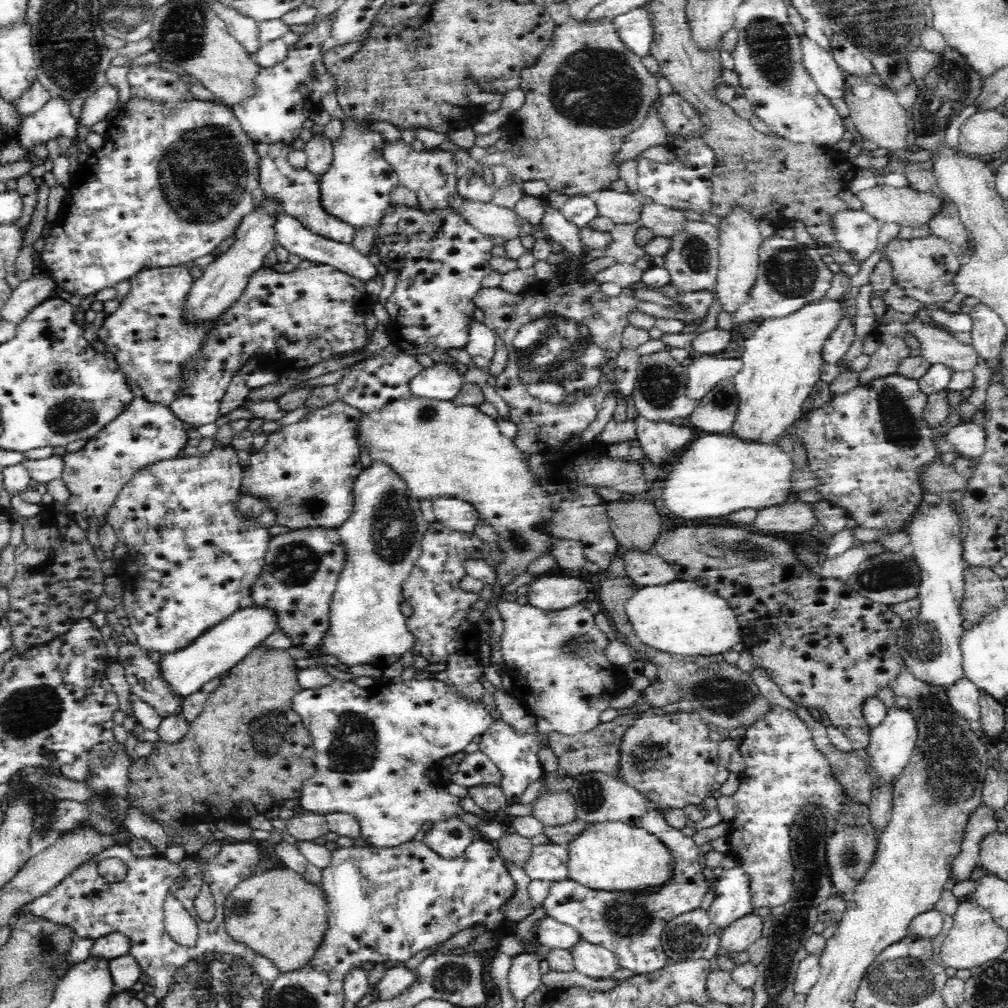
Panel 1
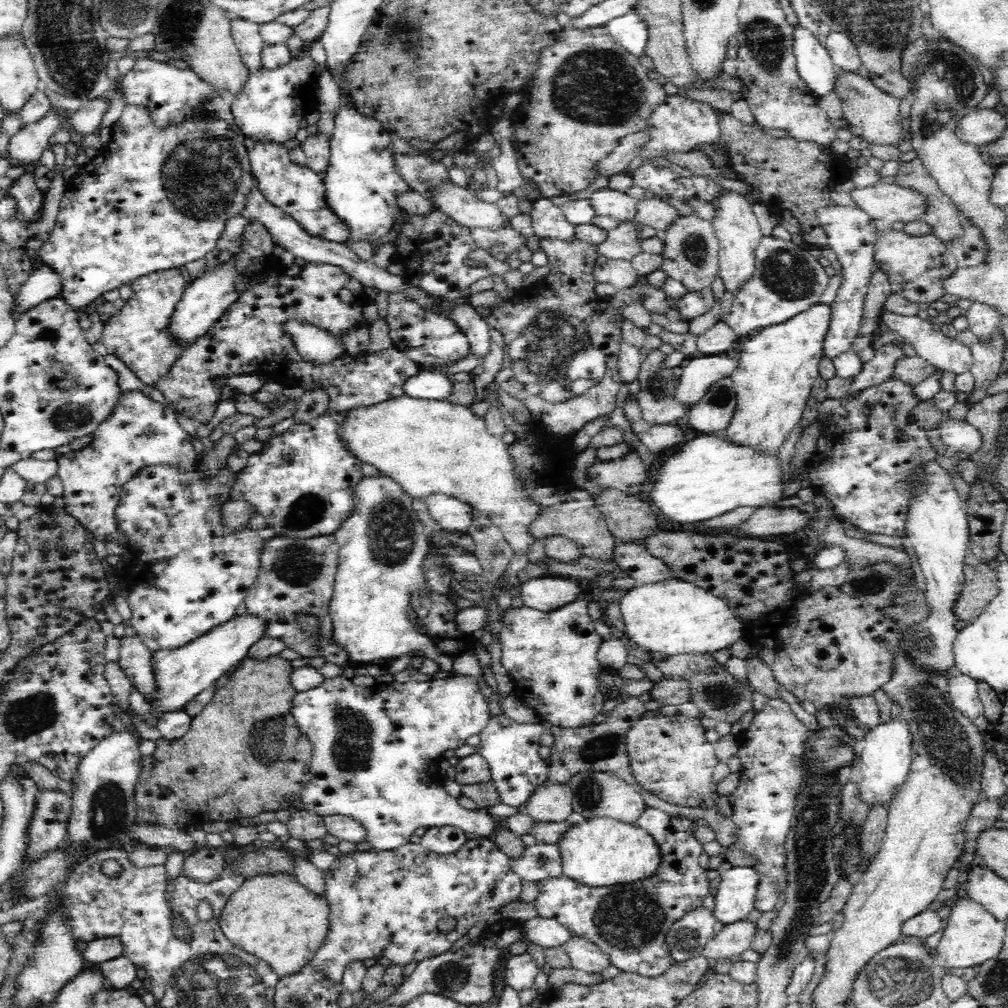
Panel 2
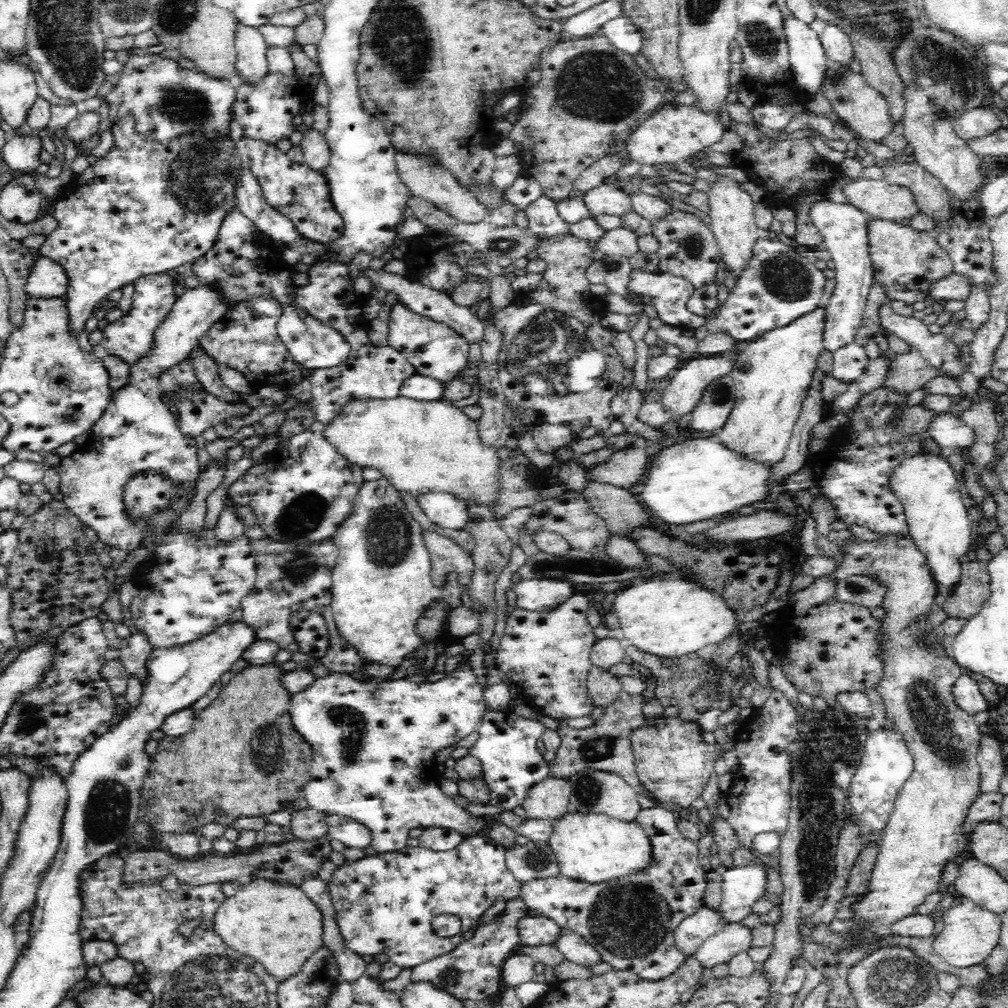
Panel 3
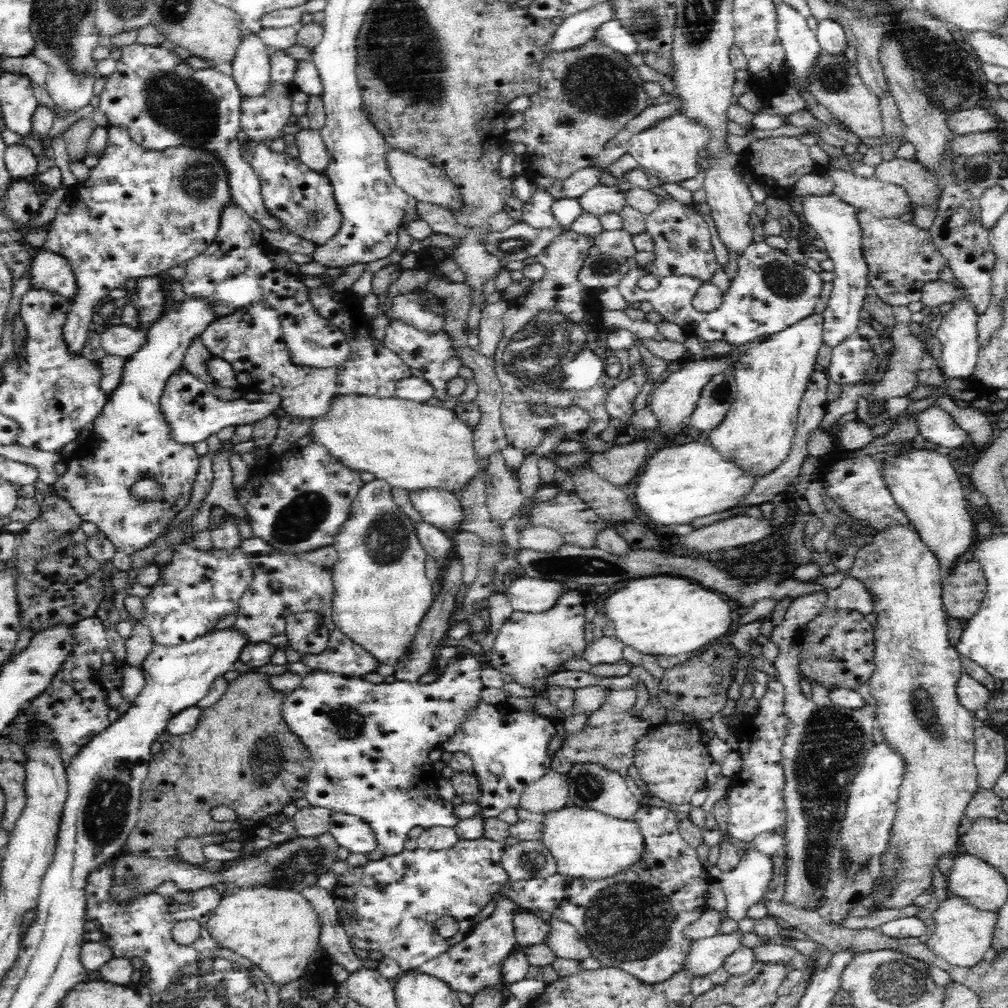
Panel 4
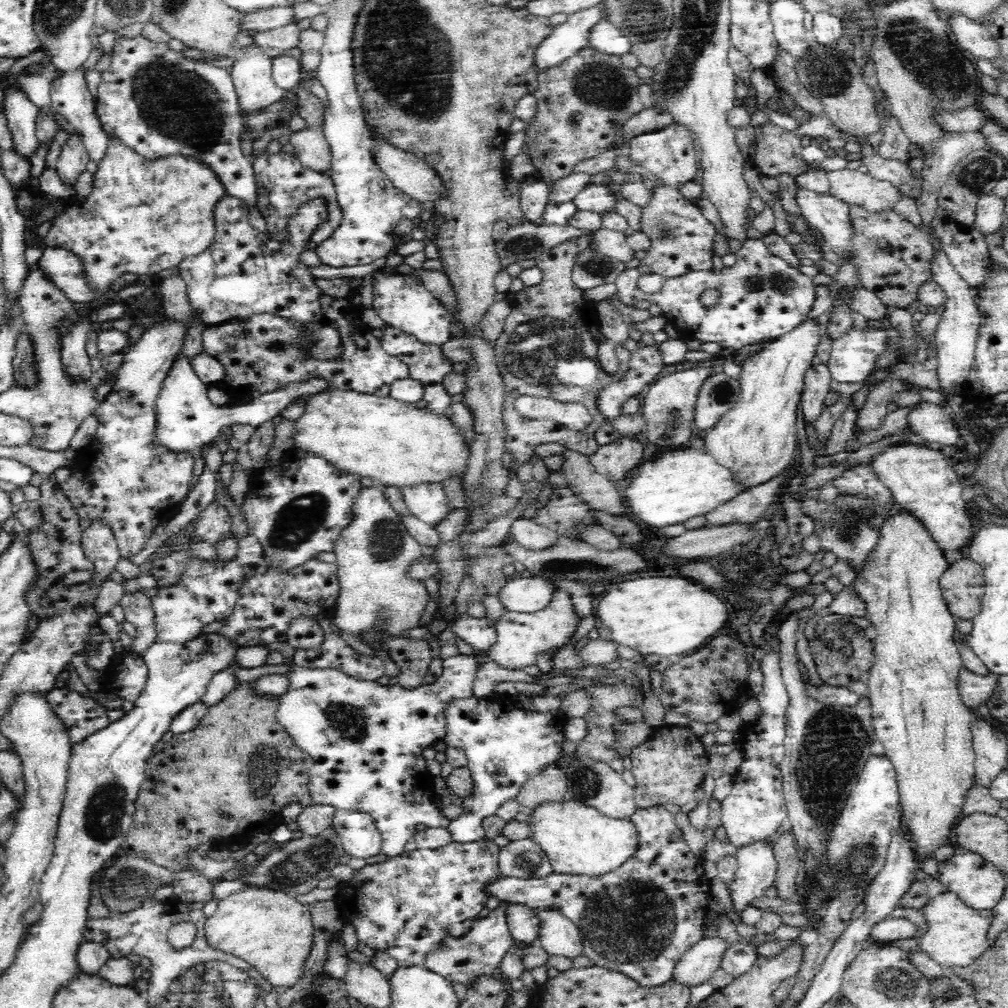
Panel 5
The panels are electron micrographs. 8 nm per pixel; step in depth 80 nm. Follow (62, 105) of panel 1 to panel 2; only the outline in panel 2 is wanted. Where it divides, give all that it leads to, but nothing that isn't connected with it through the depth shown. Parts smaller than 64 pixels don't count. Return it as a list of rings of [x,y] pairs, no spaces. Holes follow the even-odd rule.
[[[51,106],[43,117],[33,123],[24,123],[10,138],[6,152],[10,155],[8,160],[12,166],[18,165],[31,170],[39,164],[42,152],[50,147],[48,140],[58,130],[68,130],[70,141],[80,146],[85,136],[70,128],[70,119],[62,119],[58,112],[60,107]]]

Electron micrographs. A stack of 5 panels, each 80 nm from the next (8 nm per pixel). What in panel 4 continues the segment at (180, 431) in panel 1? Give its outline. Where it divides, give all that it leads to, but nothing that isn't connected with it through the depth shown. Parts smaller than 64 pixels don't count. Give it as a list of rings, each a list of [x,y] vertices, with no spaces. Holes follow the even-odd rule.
[[[185,296],[181,305],[175,306],[162,318],[159,318],[147,330],[146,340],[126,359],[122,368],[122,380],[107,396],[106,404],[93,420],[91,432],[85,442],[80,444],[76,454],[68,457],[66,472],[52,486],[56,495],[64,498],[84,522],[96,524],[99,532],[106,534],[118,552],[134,554],[146,548],[164,532],[164,528],[178,517],[190,503],[194,483],[199,472],[199,456],[196,448],[190,444],[177,444],[166,421],[166,415],[160,409],[160,398],[166,382],[180,366],[183,366],[184,354],[192,338],[201,336],[206,327],[215,321],[214,312],[206,299]],[[143,478],[152,478],[164,487],[162,501],[142,501],[130,495],[130,487]]]

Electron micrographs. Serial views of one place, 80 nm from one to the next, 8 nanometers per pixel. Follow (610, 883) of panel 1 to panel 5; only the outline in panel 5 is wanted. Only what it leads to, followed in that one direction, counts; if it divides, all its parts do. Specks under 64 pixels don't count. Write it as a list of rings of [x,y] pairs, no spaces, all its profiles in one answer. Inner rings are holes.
[[[543,801],[531,814],[530,839],[550,859],[554,873],[602,876],[624,864],[638,848],[638,835],[630,819],[606,816],[580,801]]]

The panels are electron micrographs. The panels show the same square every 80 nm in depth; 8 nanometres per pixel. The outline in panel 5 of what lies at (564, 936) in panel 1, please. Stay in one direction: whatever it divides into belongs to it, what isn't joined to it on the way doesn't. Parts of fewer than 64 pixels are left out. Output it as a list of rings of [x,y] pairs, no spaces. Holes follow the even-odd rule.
[[[508,902],[507,924],[515,942],[528,946],[539,940],[539,919],[535,910],[524,904]]]

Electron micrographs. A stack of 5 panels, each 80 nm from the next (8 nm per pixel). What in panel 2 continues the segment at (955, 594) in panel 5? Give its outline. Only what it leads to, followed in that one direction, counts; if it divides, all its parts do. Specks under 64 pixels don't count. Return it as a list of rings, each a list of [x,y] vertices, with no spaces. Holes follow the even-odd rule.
[[[984,562],[976,566],[965,565],[963,571],[965,580],[962,592],[951,610],[958,618],[970,623],[997,596],[998,579],[995,578],[994,569]]]

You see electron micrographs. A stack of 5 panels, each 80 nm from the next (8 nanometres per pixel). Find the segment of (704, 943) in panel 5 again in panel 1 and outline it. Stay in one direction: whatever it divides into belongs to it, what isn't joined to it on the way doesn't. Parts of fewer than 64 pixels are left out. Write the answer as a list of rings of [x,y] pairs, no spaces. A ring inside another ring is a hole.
[[[748,913],[742,919],[736,920],[728,928],[718,931],[720,945],[726,955],[731,952],[744,953],[756,940],[762,937],[764,918],[758,914]]]

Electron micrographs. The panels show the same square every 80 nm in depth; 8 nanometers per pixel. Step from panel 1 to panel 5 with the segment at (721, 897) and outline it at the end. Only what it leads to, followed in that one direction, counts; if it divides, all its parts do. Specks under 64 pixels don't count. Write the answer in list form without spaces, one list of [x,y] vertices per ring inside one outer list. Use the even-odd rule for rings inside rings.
[[[768,841],[744,845],[743,848],[737,850],[735,858],[737,859],[737,869],[734,872],[733,881],[730,881],[727,885],[734,911],[741,914],[746,908],[750,907],[752,900],[764,896],[766,889],[773,885],[777,874],[778,861],[775,859],[774,851],[769,847]]]

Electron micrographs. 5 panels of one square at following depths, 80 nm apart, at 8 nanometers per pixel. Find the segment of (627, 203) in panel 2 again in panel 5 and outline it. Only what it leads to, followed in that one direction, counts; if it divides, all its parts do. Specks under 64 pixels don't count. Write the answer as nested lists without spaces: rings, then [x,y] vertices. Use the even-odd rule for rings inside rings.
[[[588,182],[578,194],[574,196],[577,210],[594,211],[598,214],[615,210],[618,194],[614,193],[607,185]]]

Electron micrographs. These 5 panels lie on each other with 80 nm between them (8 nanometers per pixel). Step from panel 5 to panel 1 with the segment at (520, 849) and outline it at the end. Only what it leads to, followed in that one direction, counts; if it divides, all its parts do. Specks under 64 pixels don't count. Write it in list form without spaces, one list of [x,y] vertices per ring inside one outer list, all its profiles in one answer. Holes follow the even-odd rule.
[[[549,842],[547,844],[534,845],[533,848],[532,848],[532,856],[531,856],[530,860],[528,860],[528,862],[526,862],[526,864],[524,864],[524,866],[519,866],[519,864],[515,864],[515,863],[514,863],[514,865],[524,869],[524,872],[530,877],[531,880],[547,880],[547,881],[550,881],[550,882],[560,882],[560,880],[566,880],[566,878],[568,878],[566,862],[567,862],[567,848],[566,848],[566,845],[565,844],[552,844],[552,843]]]

